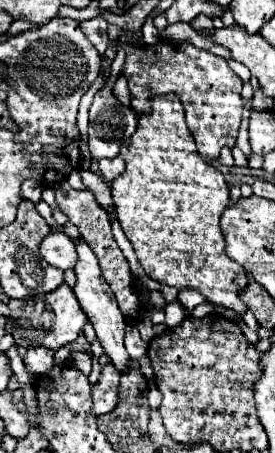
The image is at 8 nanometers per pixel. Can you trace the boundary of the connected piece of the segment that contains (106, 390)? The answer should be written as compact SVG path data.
M107 363L101 369L99 381L91 387L91 399L93 399L93 415L105 415L111 413L117 407L117 387L119 387L119 371Z

